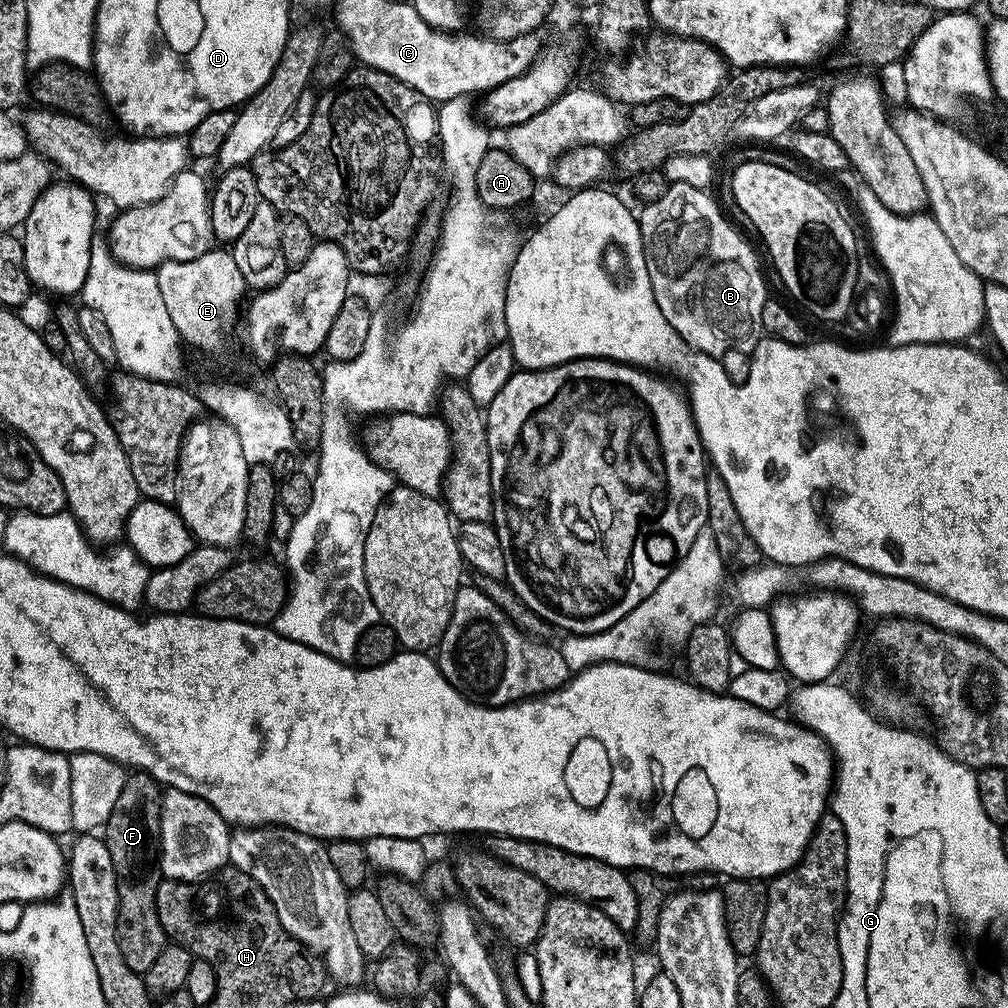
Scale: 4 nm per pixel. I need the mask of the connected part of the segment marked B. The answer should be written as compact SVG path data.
M669 184L658 202L643 205L639 213L640 233L644 243L646 270L658 302L658 310L666 322L697 352L724 358L727 352L751 354L764 336L762 306L770 298L756 261L756 252L732 229L732 224L720 213L720 208L702 188L685 184Z

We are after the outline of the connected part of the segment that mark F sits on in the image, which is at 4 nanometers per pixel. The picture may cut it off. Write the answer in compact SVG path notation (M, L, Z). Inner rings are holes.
M133 771L102 828L118 878L118 942L130 970L143 973L162 954L166 937L156 909L160 875L160 798L162 786L147 772Z

